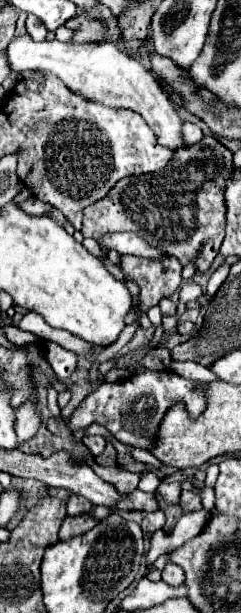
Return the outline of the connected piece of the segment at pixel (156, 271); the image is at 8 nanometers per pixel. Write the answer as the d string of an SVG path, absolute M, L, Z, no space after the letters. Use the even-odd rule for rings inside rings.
M123 256L121 270L127 278L137 280L137 284L139 284L141 310L149 310L151 306L159 304L161 298L171 296L183 282L181 264L173 256L163 258L163 260Z

